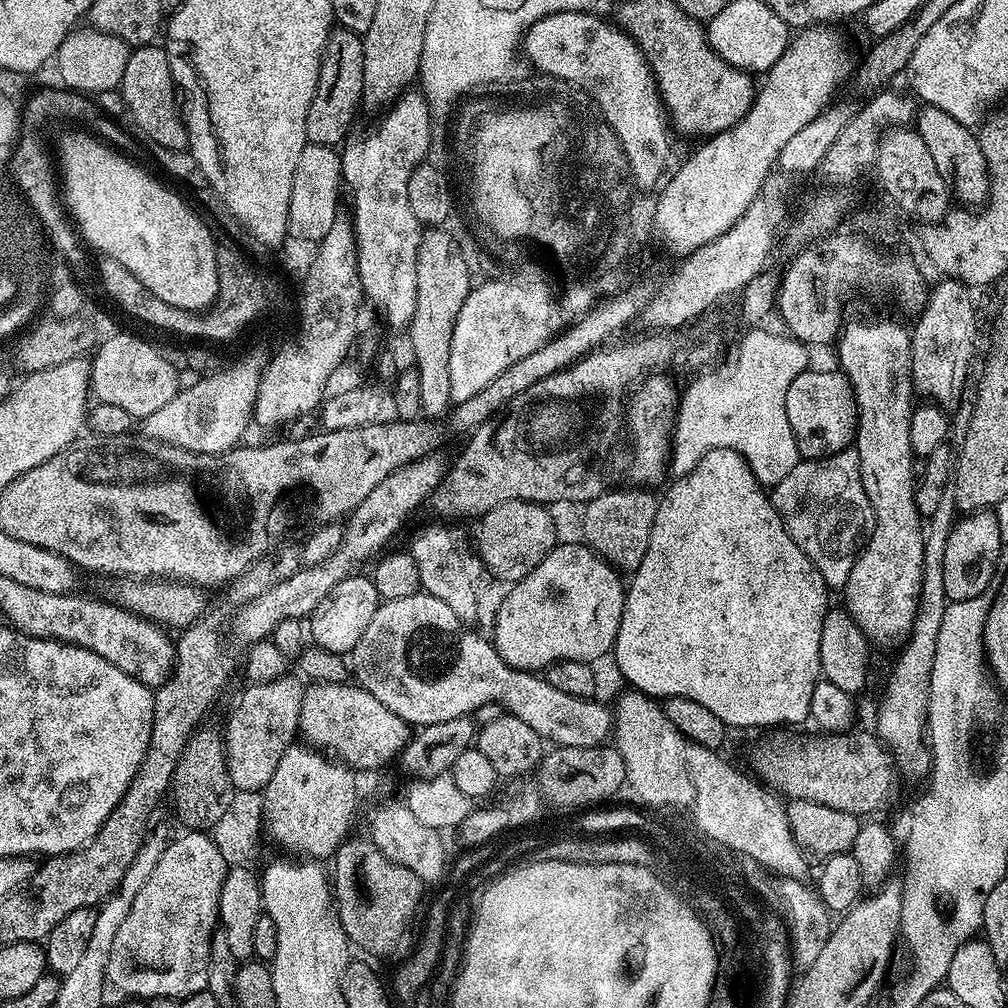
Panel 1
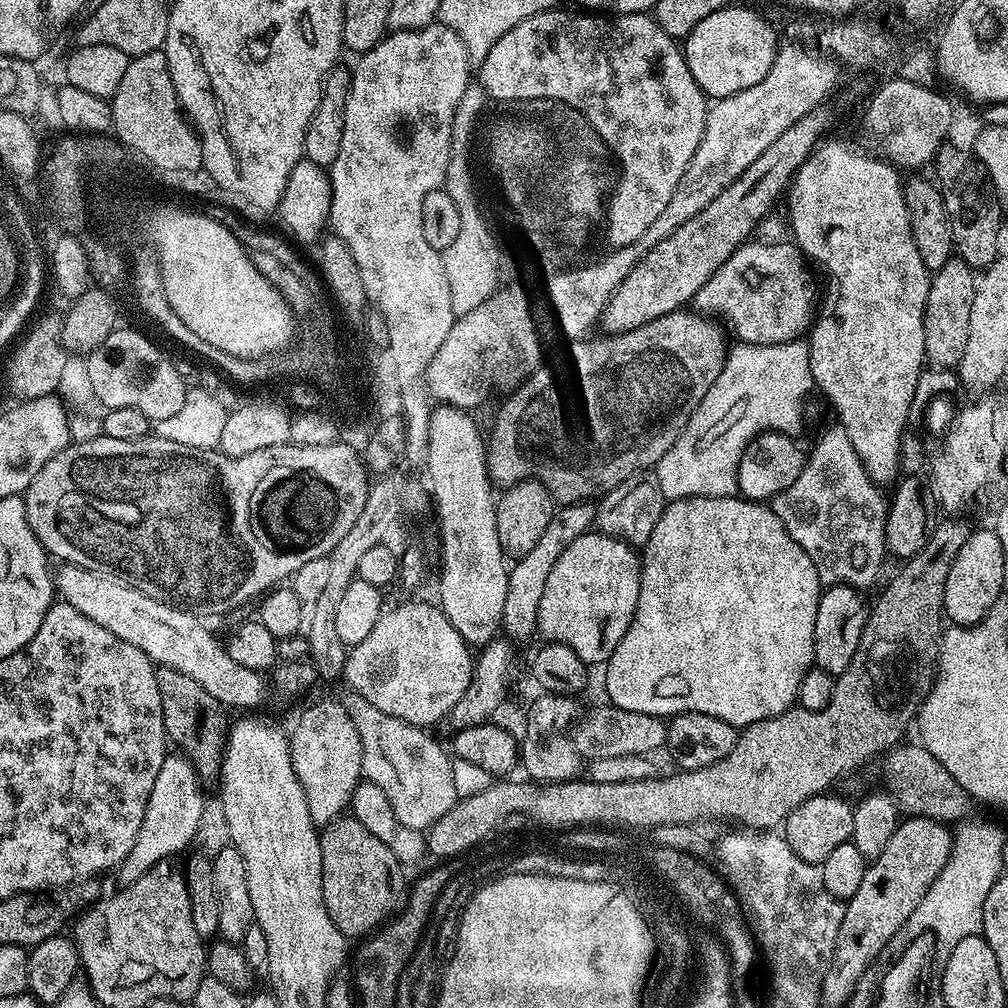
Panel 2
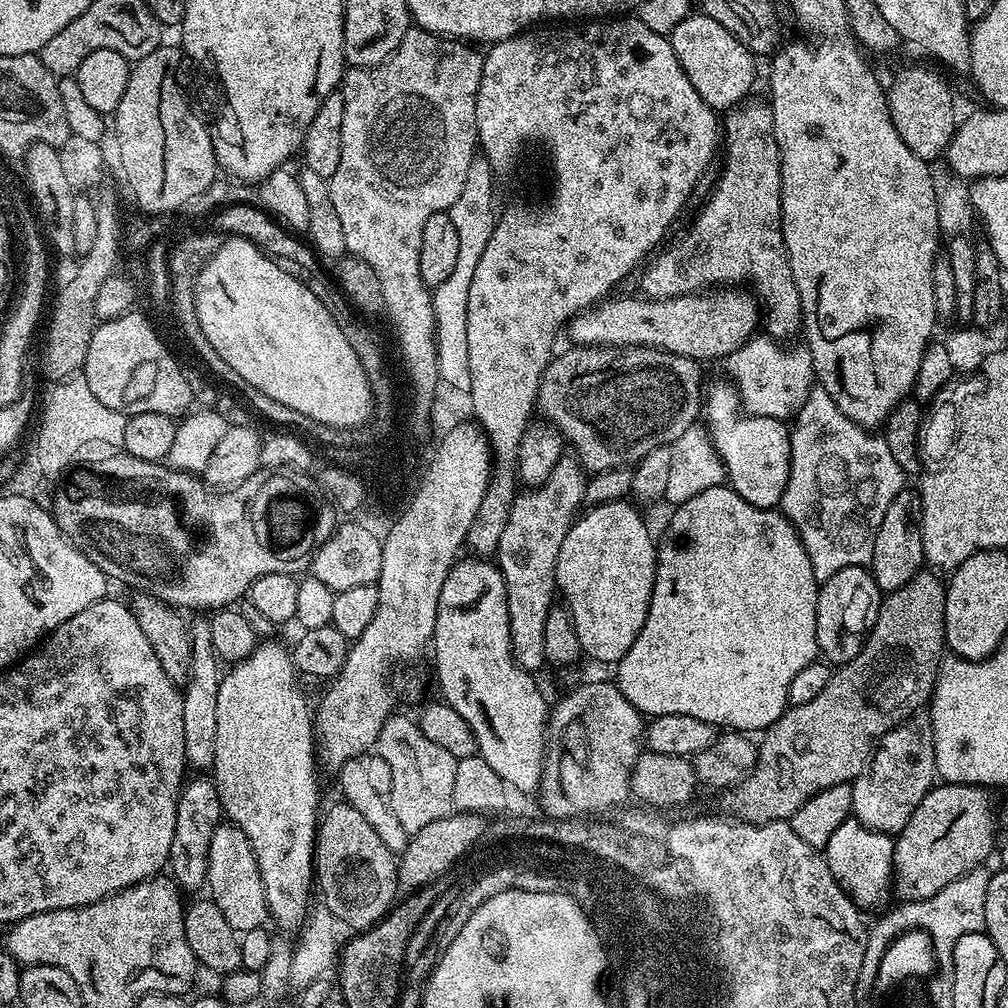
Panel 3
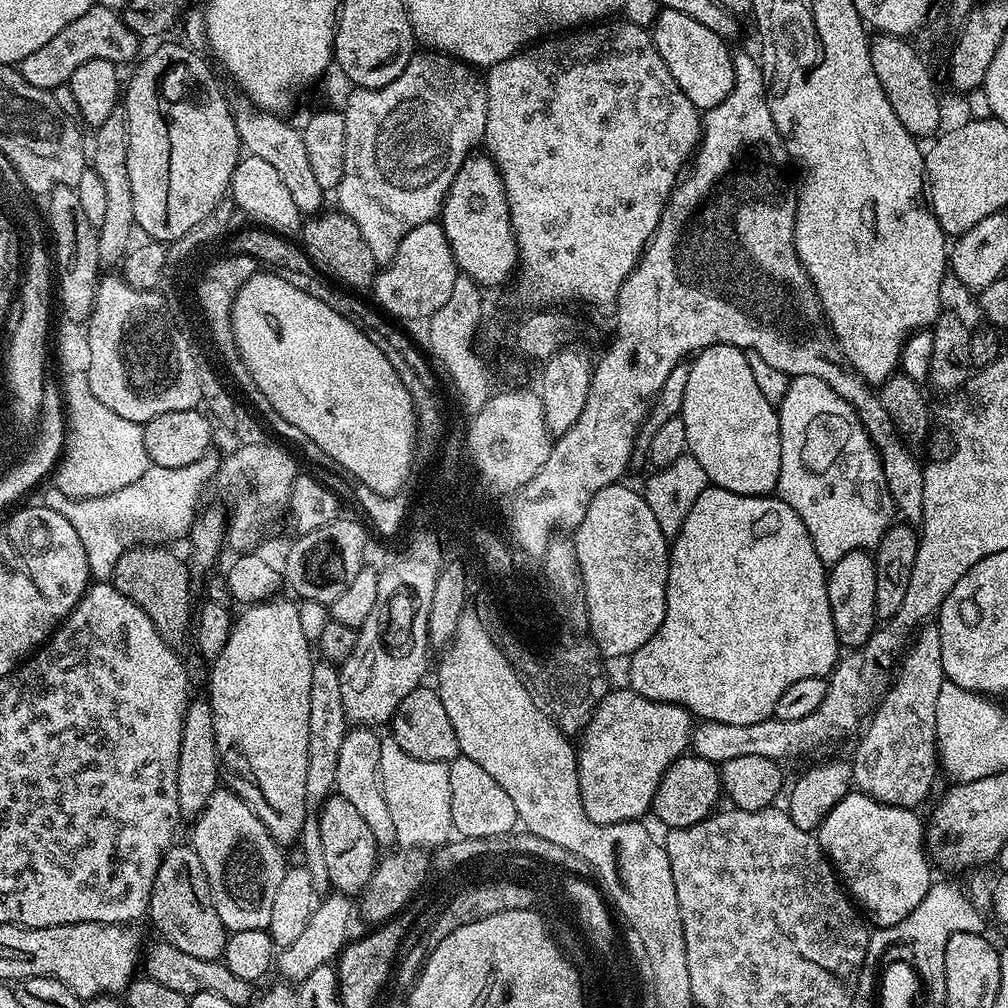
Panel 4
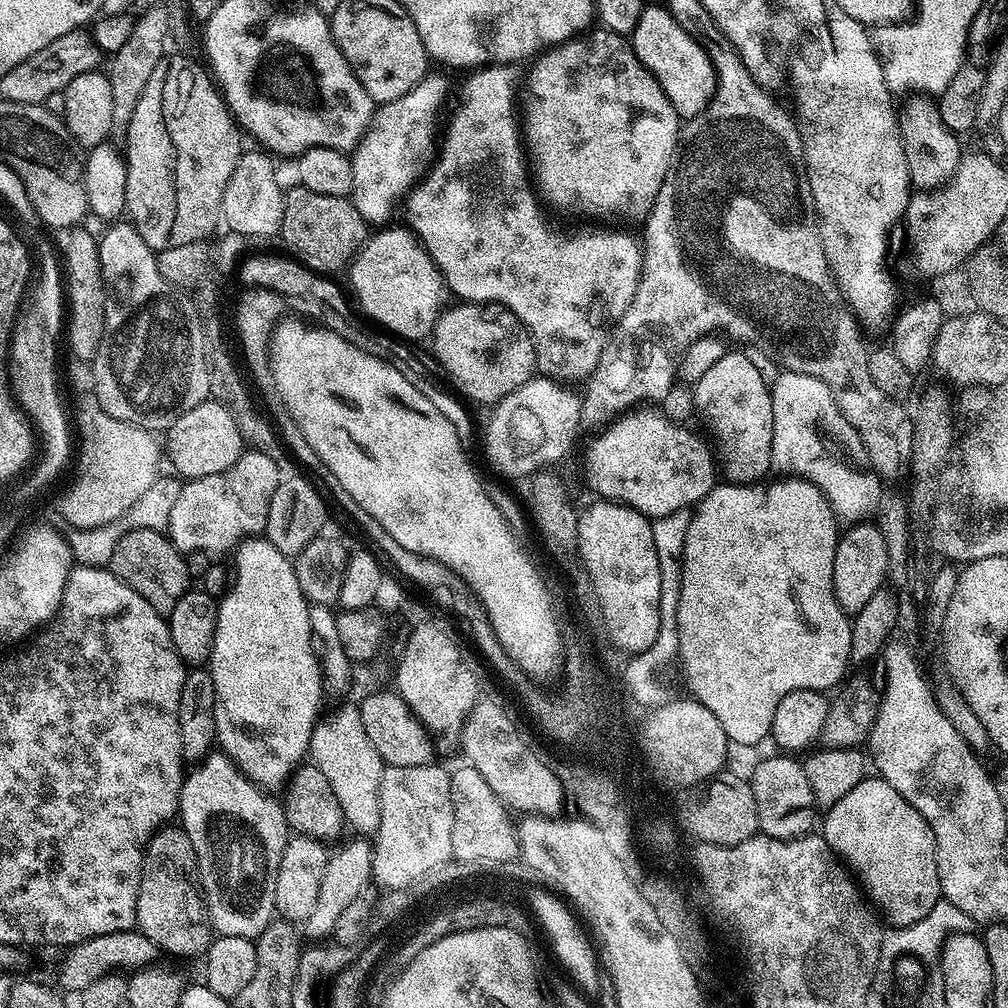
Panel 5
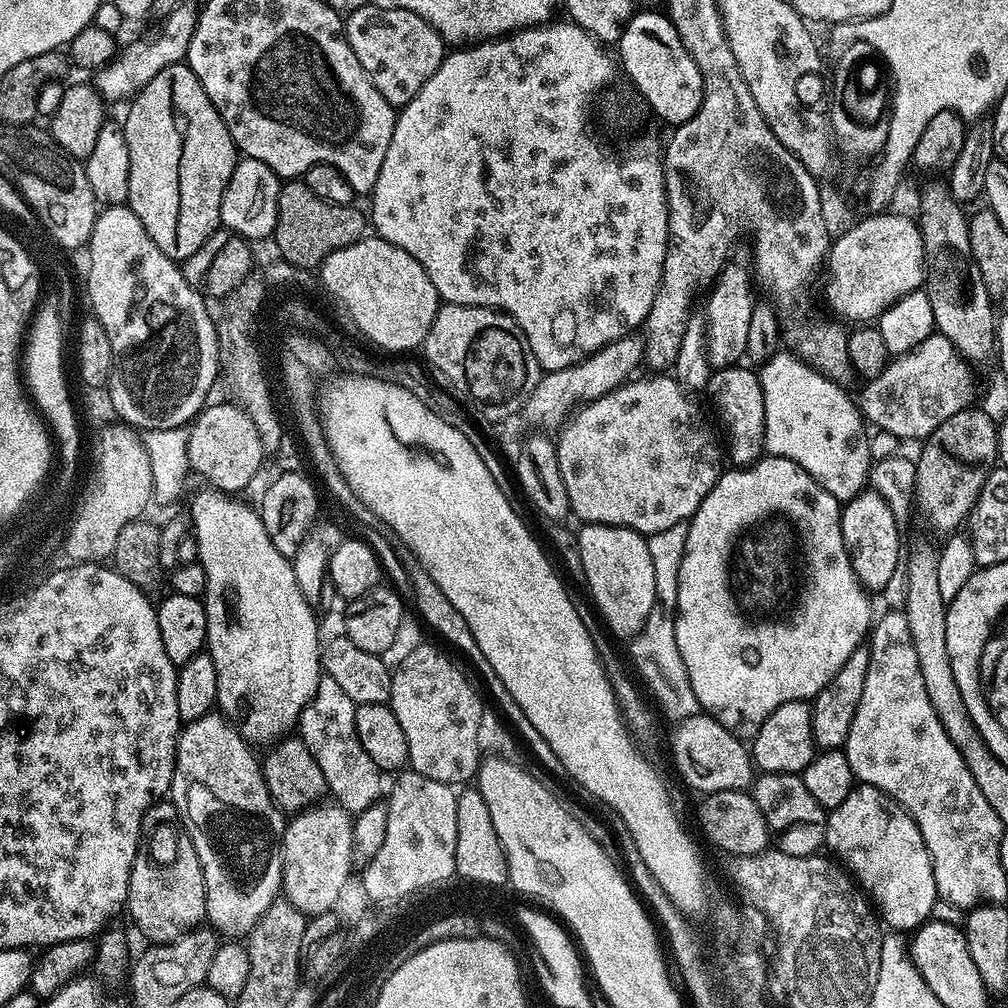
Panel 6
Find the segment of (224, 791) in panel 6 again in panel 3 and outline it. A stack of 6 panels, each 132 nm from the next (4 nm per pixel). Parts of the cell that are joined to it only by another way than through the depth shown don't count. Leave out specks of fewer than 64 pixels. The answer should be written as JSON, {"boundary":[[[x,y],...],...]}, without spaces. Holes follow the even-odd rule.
{"boundary":[[[221,822],[214,830],[214,838],[210,838],[210,858],[208,859],[207,891],[210,898],[222,910],[226,922],[238,934],[255,928],[265,927],[269,919],[266,890],[262,886],[262,874],[258,868],[258,858],[254,858],[254,850],[242,834],[242,830],[231,822]]]}

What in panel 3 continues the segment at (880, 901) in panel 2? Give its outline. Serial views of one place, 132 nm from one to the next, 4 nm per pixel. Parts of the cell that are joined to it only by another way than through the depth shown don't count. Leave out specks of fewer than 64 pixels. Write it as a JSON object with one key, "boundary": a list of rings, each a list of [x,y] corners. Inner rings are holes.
{"boundary":[[[937,783],[937,788],[929,787],[916,803],[914,814],[910,814],[910,822],[895,837],[892,850],[892,867],[894,869],[894,888],[900,891],[900,900],[925,900],[938,890],[942,890],[950,882],[962,878],[967,872],[981,867],[988,855],[993,855],[997,847],[998,808],[992,805],[992,796],[987,787],[979,784]]]}

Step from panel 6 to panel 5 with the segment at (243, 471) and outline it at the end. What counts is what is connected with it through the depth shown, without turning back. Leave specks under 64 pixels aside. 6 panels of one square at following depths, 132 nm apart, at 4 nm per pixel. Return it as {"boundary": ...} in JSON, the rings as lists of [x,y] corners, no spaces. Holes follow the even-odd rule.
{"boundary":[[[211,398],[194,406],[194,410],[186,410],[186,414],[182,414],[166,429],[165,436],[168,437],[162,440],[162,448],[167,463],[169,460],[173,468],[171,471],[185,481],[226,471],[234,466],[246,448],[229,411]]]}

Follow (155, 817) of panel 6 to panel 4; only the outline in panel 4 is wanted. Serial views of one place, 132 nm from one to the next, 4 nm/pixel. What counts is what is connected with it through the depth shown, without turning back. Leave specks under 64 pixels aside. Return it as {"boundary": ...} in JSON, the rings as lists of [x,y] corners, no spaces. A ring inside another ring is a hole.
{"boundary":[[[173,846],[164,853],[158,874],[154,874],[148,916],[153,926],[161,932],[162,940],[183,953],[210,960],[223,957],[230,933],[224,927],[222,918],[218,918],[218,910],[214,910],[206,870],[202,870],[202,862],[191,846]]]}

